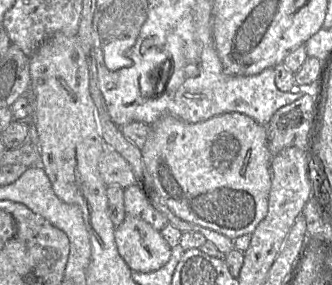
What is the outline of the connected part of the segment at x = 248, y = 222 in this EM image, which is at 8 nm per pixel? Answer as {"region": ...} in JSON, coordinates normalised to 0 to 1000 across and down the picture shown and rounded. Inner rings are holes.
{"region":[[[693,393],[620,425],[563,432],[494,404],[455,439],[455,463],[425,523],[434,582],[482,688],[482,709],[542,768],[651,811],[696,842],[759,821],[807,740],[816,663],[816,561],[804,442],[756,411]]]}

